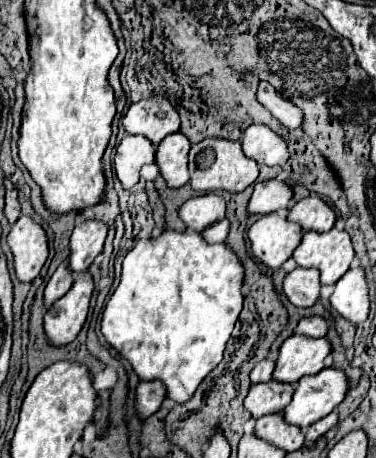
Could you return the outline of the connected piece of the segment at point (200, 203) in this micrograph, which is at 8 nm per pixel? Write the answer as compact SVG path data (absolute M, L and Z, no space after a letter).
M207 193L199 197L191 197L179 209L179 219L185 223L189 231L203 231L213 223L225 217L223 197Z

